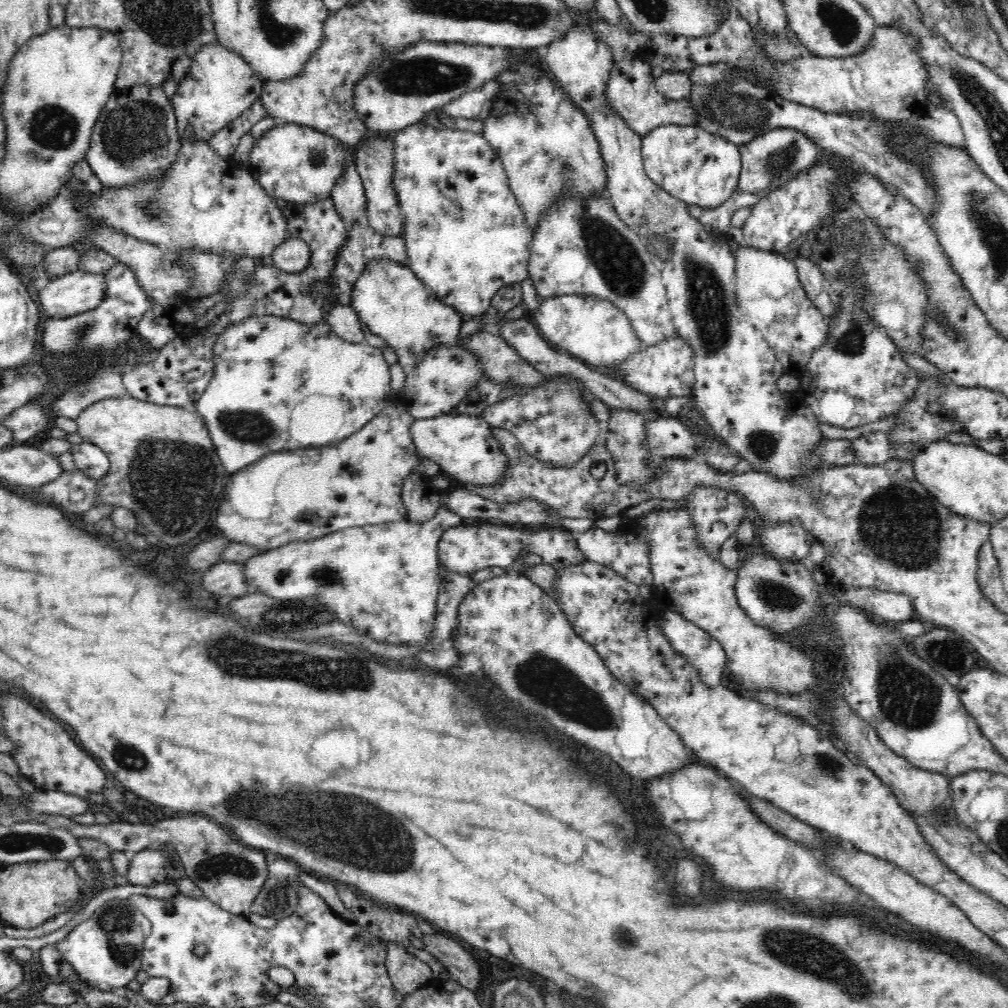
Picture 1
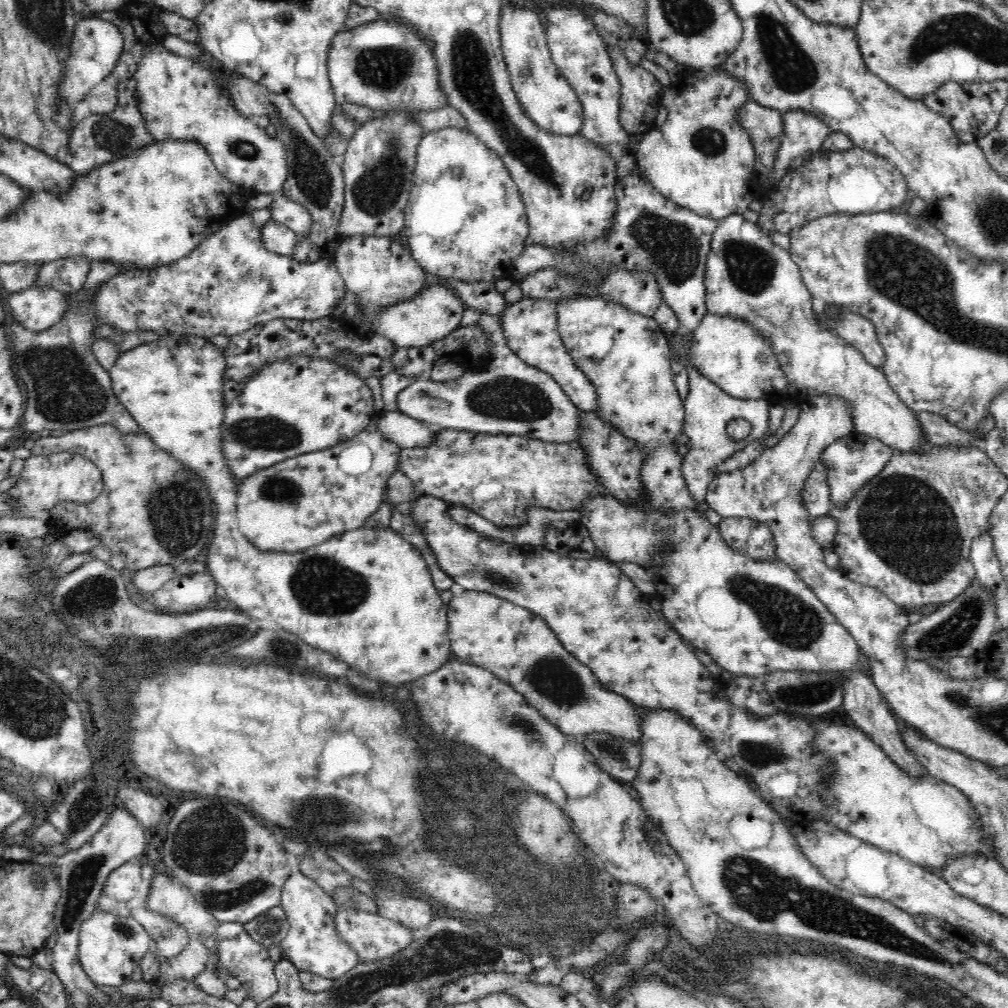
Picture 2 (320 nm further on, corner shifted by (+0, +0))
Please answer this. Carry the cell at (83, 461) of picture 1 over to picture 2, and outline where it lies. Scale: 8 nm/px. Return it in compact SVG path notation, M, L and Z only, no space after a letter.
M62 451L40 456L30 455L25 460L20 479L15 486L7 490L8 499L12 503L18 503L18 510L14 510L12 517L42 518L46 512L63 501L89 504L98 499L104 484L102 471L91 460L80 454Z

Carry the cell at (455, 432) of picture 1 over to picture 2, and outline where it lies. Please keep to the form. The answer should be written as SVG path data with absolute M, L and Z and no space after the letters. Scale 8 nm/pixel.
M387 411L378 421L378 430L400 448L429 445L437 439L437 429L400 411Z

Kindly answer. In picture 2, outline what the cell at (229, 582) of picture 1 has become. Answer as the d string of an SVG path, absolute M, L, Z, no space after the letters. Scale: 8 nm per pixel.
M197 573L192 577L174 577L151 595L156 610L194 612L210 604L216 587L217 583L210 573Z

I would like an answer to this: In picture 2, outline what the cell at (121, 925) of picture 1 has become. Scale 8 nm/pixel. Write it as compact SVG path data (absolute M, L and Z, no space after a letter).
M95 910L94 914L88 920L85 920L81 926L79 961L84 972L97 986L122 986L133 980L132 970L134 970L134 966L140 965L142 958L144 958L150 944L150 937L149 932L127 912L112 914L111 912Z

